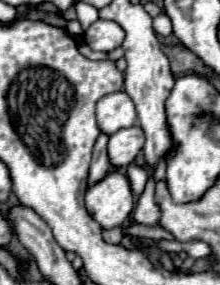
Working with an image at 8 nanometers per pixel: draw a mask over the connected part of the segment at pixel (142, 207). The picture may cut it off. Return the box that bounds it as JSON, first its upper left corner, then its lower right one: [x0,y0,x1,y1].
[133,176,161,226]

